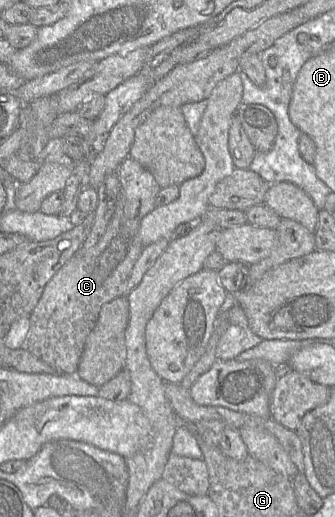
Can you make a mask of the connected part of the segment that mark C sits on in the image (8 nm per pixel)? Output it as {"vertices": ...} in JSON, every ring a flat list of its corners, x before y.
{"vertices":[[129,156,118,166,117,175,124,195,122,216,112,216,99,241,83,255,75,253,55,273,46,284,40,300,29,316,30,329,24,348,60,374,76,374,86,339,95,326,101,307,117,297,127,296,130,292,128,280,144,248,139,237,140,222,144,216,156,208,155,201,161,188,149,170]]}

